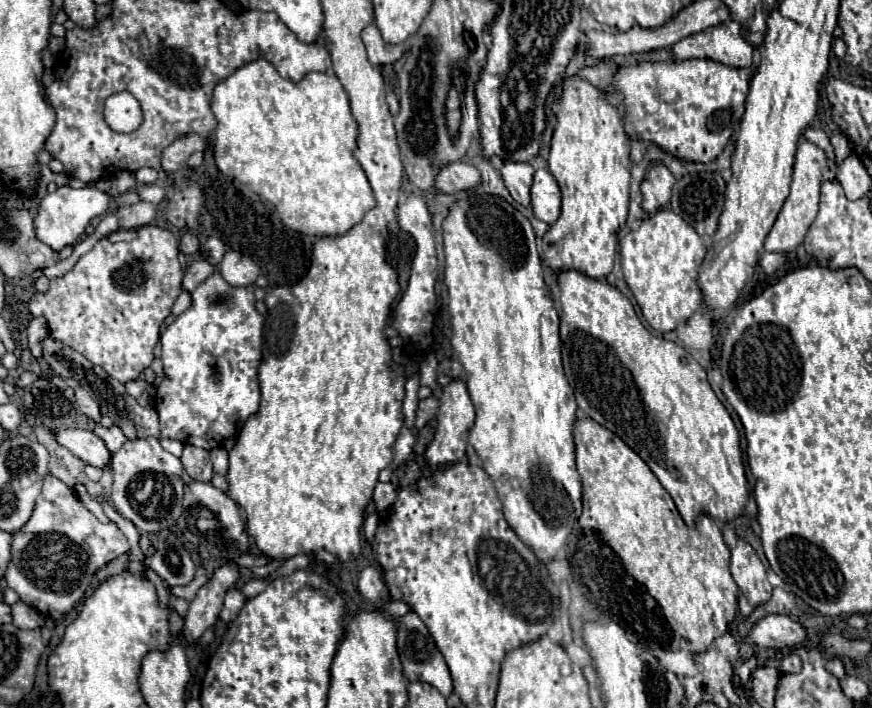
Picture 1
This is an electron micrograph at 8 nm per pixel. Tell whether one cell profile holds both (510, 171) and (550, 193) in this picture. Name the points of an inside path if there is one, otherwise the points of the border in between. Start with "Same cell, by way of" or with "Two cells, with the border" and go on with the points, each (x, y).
Two cells, with the border (531, 208), (530, 188), (533, 186), (533, 177), (536, 171), (536, 167)

